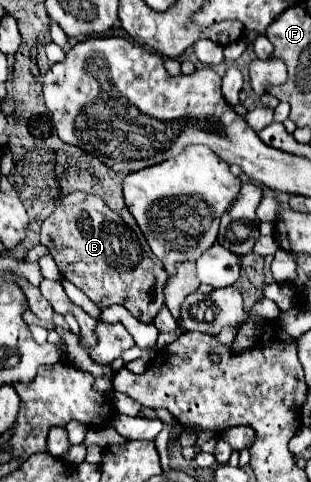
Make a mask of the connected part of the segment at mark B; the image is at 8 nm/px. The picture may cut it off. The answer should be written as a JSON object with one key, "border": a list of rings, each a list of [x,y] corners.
{"border":[[[82,191],[66,195],[54,213],[42,223],[40,243],[50,249],[60,273],[84,291],[100,309],[118,303],[138,321],[152,323],[158,307],[162,307],[162,287],[168,277],[166,271],[154,263],[136,233],[100,197]]]}

